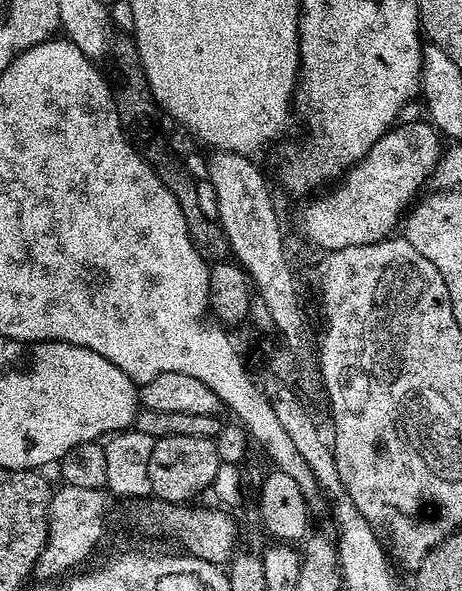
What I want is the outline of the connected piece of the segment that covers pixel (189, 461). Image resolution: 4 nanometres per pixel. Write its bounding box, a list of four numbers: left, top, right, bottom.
[148,437,219,504]

